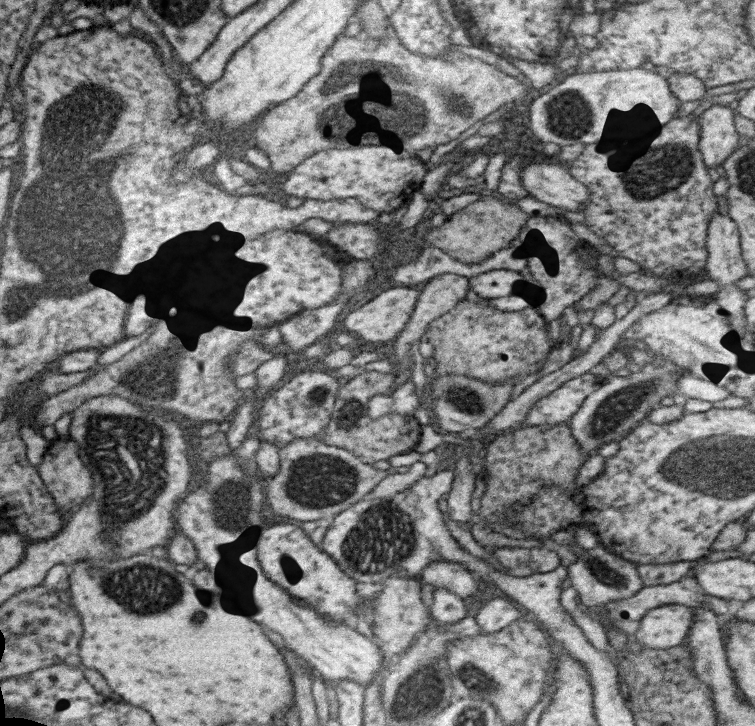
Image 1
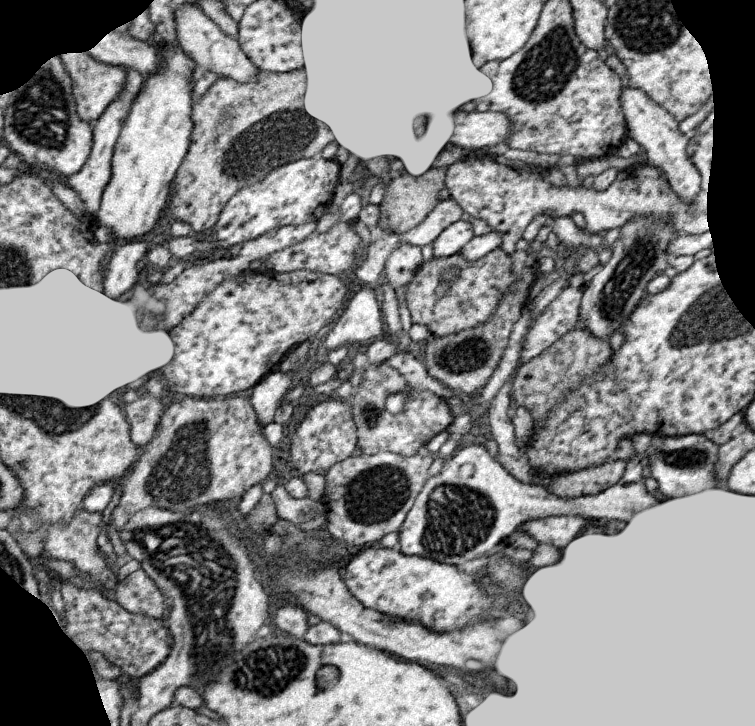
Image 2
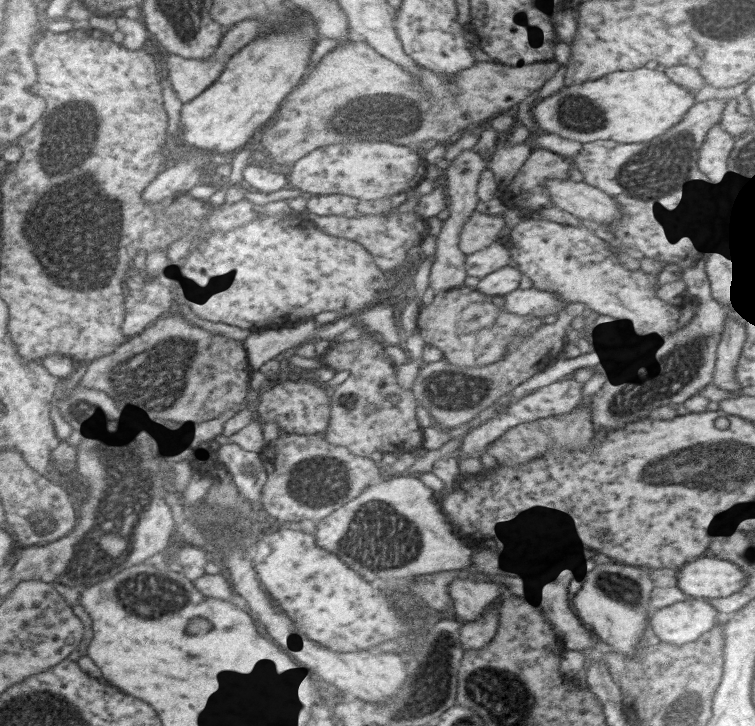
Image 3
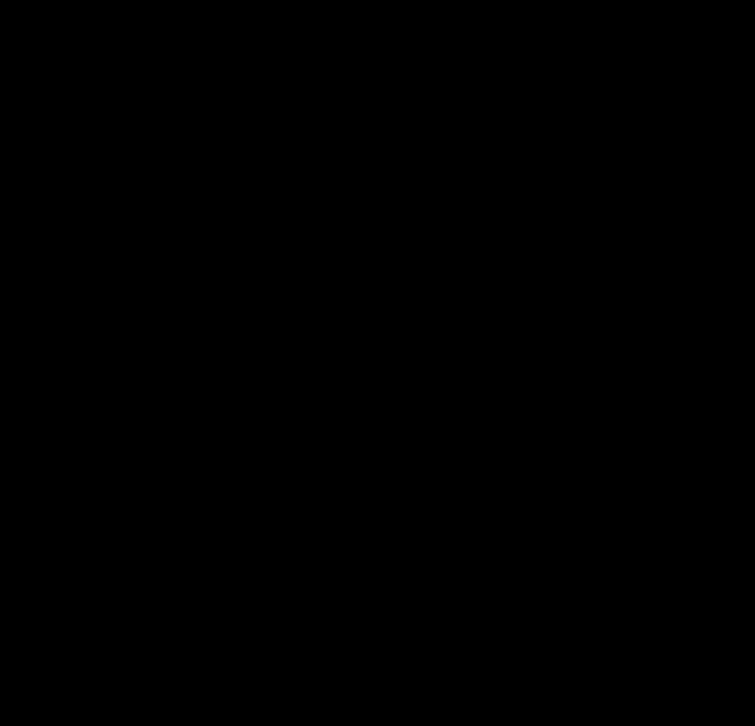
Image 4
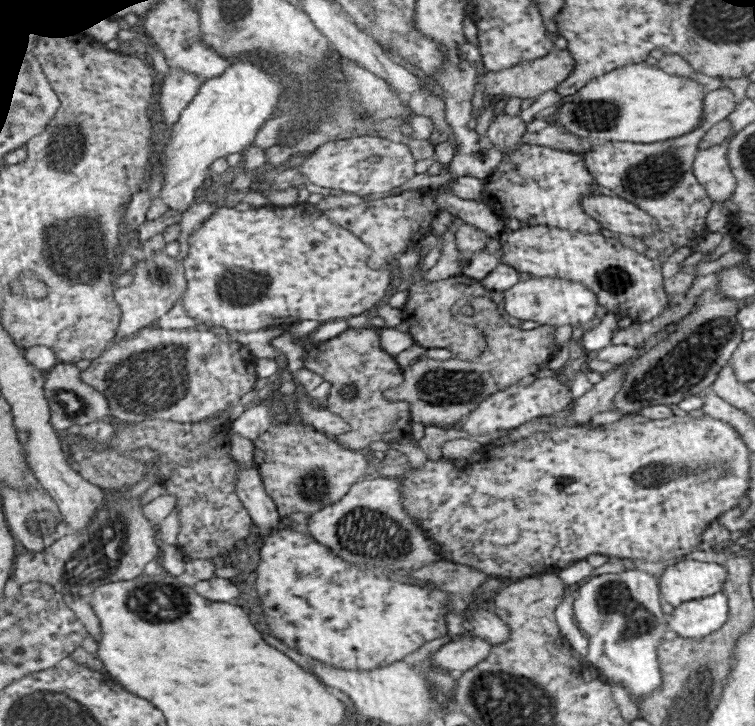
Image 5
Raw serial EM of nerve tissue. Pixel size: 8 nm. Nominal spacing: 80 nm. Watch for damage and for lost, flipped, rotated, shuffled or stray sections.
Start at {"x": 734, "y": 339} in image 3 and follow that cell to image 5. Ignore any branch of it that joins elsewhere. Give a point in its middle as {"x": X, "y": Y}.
{"x": 726, "y": 386}

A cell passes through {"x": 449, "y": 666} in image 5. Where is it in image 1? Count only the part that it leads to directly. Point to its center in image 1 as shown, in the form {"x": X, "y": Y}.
{"x": 497, "y": 614}

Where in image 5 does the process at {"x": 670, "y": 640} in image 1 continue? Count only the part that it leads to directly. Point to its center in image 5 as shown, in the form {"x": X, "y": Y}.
{"x": 692, "y": 619}

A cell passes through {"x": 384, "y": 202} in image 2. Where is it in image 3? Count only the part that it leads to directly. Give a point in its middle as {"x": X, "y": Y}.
{"x": 481, "y": 230}

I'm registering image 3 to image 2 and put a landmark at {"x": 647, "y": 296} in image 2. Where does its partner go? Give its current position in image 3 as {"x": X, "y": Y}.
{"x": 649, "y": 419}

